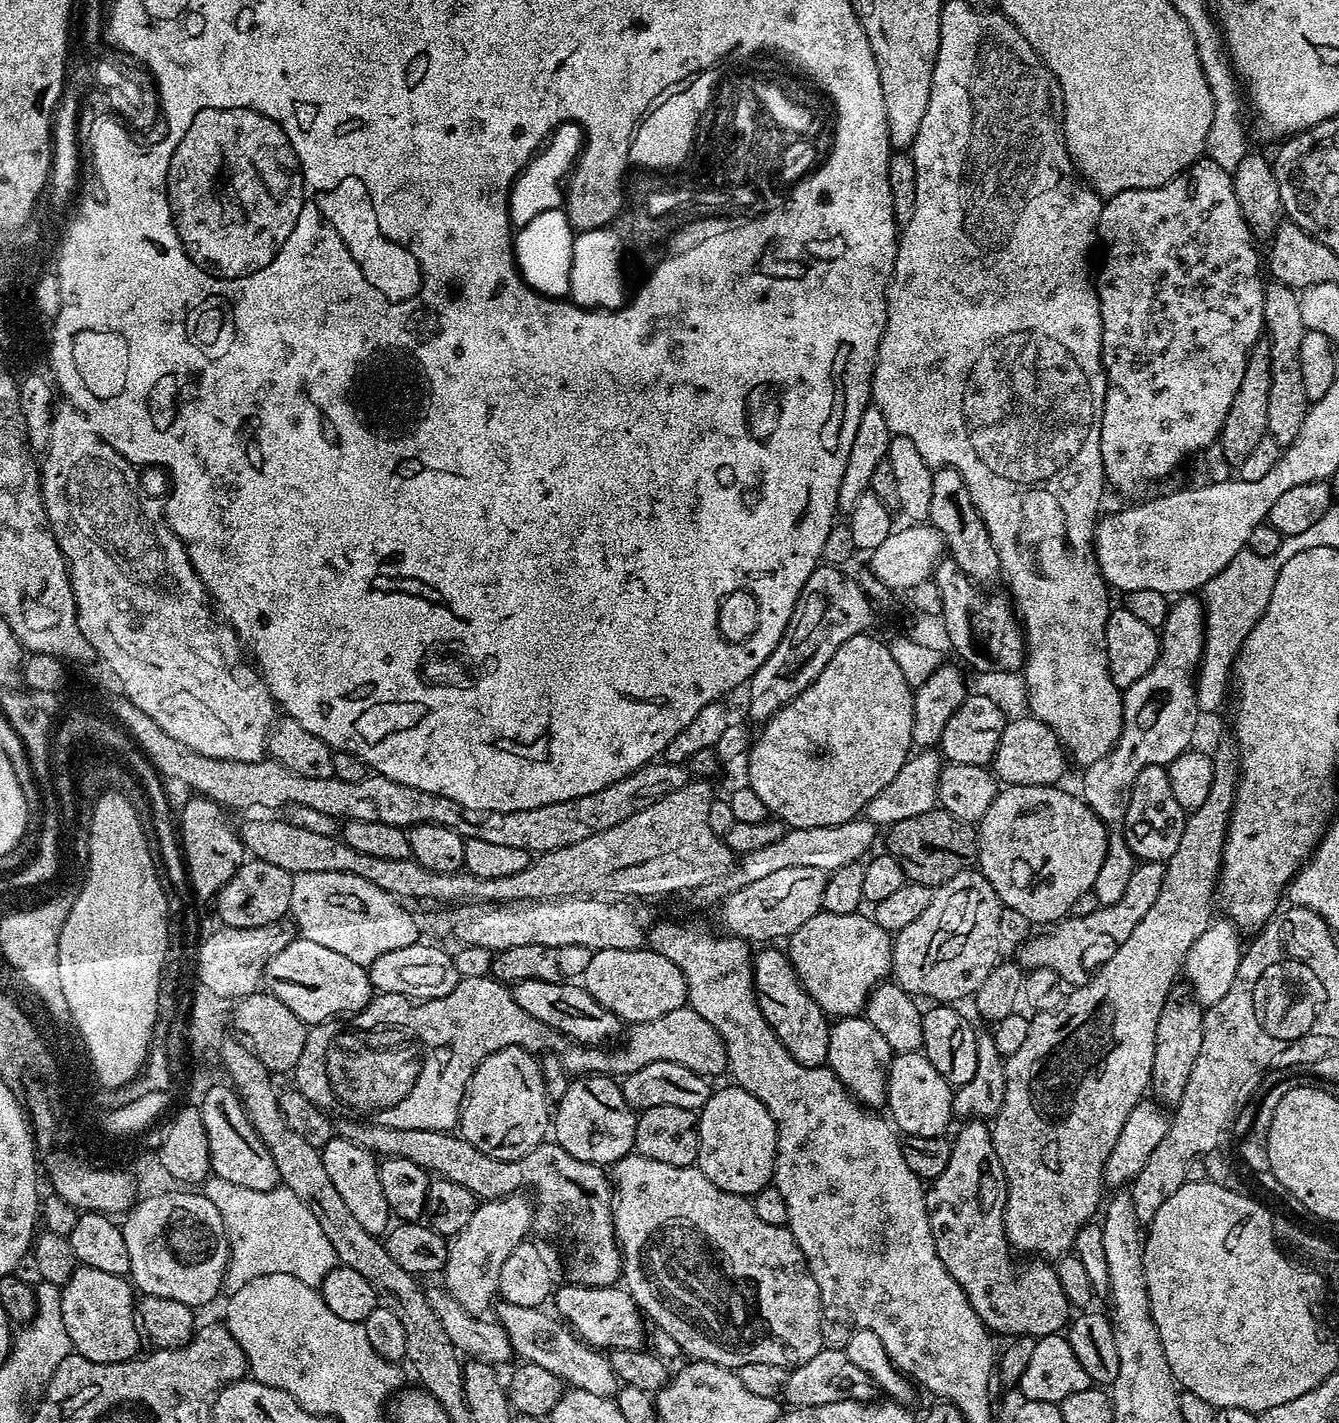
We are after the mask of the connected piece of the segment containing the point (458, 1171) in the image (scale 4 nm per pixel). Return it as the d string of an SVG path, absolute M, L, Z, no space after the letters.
M340 1118L335 1121L334 1132L339 1139L354 1142L354 1146L363 1146L367 1152L377 1158L406 1159L427 1169L429 1173L437 1177L458 1182L466 1186L466 1190L470 1190L477 1198L499 1200L502 1196L511 1196L521 1190L527 1190L529 1193L536 1192L536 1196L534 1195L535 1235L545 1236L550 1243L560 1247L560 1252L564 1255L564 1268L568 1271L567 1279L571 1283L591 1288L611 1288L621 1279L624 1258L620 1250L620 1241L616 1238L616 1224L612 1221L614 1185L609 1173L601 1165L582 1162L574 1158L574 1154L566 1154L566 1150L562 1150L562 1146L555 1142L539 1144L534 1150L530 1150L530 1154L526 1154L520 1160L495 1160L482 1154L482 1150L466 1142L463 1136L453 1134L451 1131L398 1130L394 1126L363 1124L360 1120Z

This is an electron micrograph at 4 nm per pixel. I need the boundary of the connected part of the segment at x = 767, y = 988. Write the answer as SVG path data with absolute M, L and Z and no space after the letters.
M766 946L761 953L753 957L753 987L759 1002L759 1008L763 1012L769 1026L774 1029L776 1037L786 1047L787 1052L800 1065L807 1068L823 1067L827 1063L829 1052L829 1030L831 1028L828 1017L818 1006L816 1000L810 998L809 994L800 984L800 980L789 962L787 953L780 951L776 946Z

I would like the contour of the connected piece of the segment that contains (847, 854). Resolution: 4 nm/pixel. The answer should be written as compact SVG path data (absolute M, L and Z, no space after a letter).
M867 818L847 820L838 826L788 828L784 836L778 838L778 842L770 842L770 846L762 846L762 850L754 850L742 857L744 865L740 864L735 869L735 883L741 885L758 882L758 878L766 878L766 874L774 874L774 870L786 870L794 866L814 866L829 873L847 864L855 864L863 861L873 851L871 848L876 840L876 832L877 825Z

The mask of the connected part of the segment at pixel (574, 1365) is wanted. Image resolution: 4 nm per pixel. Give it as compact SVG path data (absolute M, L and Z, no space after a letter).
M497 1303L494 1308L495 1319L504 1327L513 1353L521 1361L542 1366L572 1388L586 1390L586 1394L598 1394L602 1398L615 1397L618 1381L614 1366L610 1366L607 1355L601 1349L585 1344L571 1328L565 1326L551 1311L543 1307L514 1306Z

